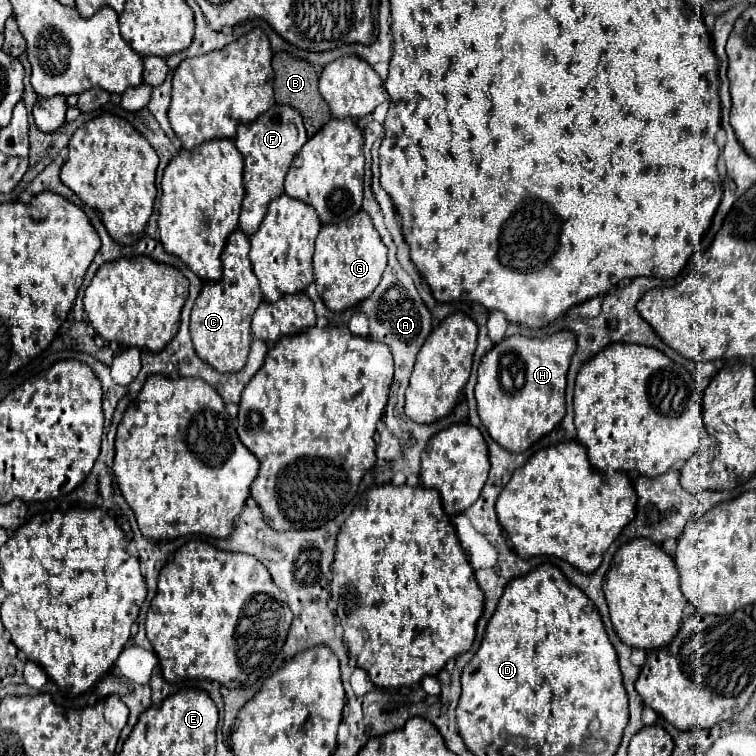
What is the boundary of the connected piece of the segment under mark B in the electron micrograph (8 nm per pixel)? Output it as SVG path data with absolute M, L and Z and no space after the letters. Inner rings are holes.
M279 52L279 54L273 56L273 72L275 72L273 88L275 88L277 104L289 104L295 110L299 110L301 116L303 116L303 124L305 124L307 136L311 138L325 122L331 120L331 112L329 112L323 96L317 90L317 78L319 78L317 72L313 70L313 66L307 60L293 58L287 52Z

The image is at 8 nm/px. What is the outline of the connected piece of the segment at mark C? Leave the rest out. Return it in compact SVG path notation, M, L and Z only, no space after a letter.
M235 230L221 254L223 278L219 282L205 282L203 292L195 300L191 312L191 336L195 352L201 360L219 372L237 372L245 366L251 344L251 316L263 302L257 276L249 262L249 238Z

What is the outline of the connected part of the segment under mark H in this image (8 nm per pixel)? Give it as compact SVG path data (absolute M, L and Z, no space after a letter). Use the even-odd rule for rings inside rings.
M565 330L543 338L509 336L483 356L475 386L477 412L501 448L525 452L563 420L567 370L575 348L575 334Z

